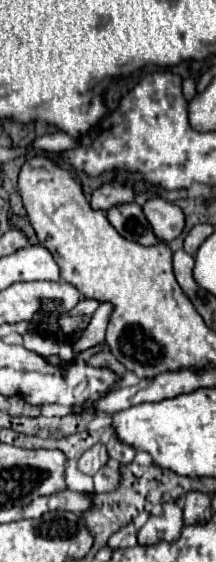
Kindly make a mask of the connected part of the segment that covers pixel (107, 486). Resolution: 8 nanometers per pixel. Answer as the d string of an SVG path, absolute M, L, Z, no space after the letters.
M108 461L96 475L94 475L94 483L96 483L96 493L106 493L106 491L114 491L120 485L120 465L116 461Z

